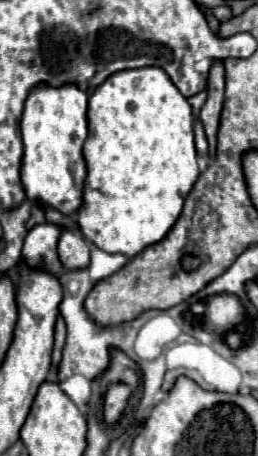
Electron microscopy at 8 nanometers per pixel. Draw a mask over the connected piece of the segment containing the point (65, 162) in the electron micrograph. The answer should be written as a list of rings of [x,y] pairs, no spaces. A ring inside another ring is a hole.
[[[38,85],[30,93],[26,107],[24,107],[24,115],[22,115],[24,157],[22,157],[20,177],[22,177],[26,197],[40,205],[52,207],[64,215],[72,215],[82,207],[84,181],[86,181],[86,163],[82,157],[82,145],[88,137],[86,107],[88,107],[88,95],[84,91],[80,91],[76,85],[64,85],[58,89],[48,87],[48,85]]]

